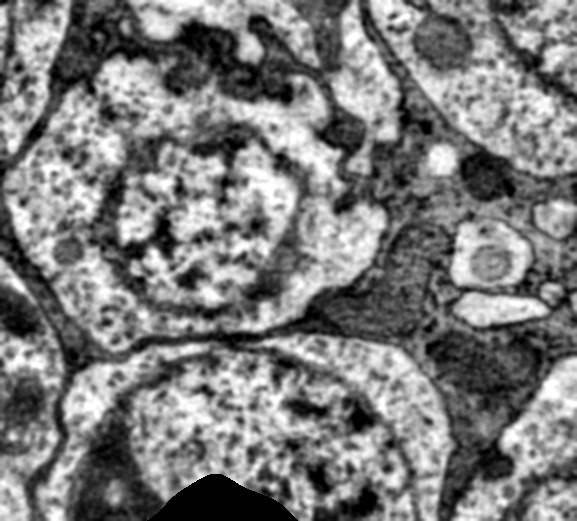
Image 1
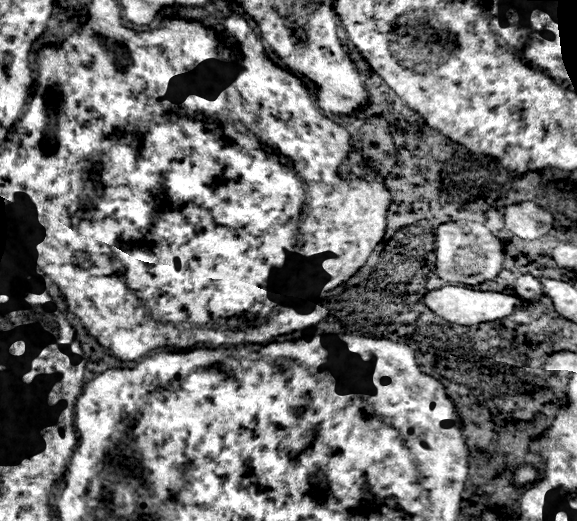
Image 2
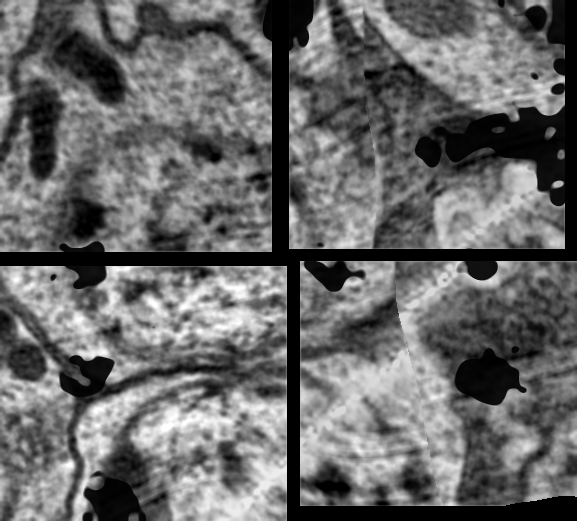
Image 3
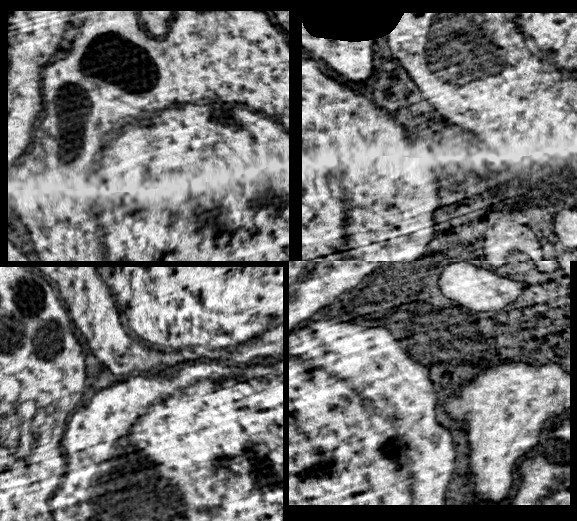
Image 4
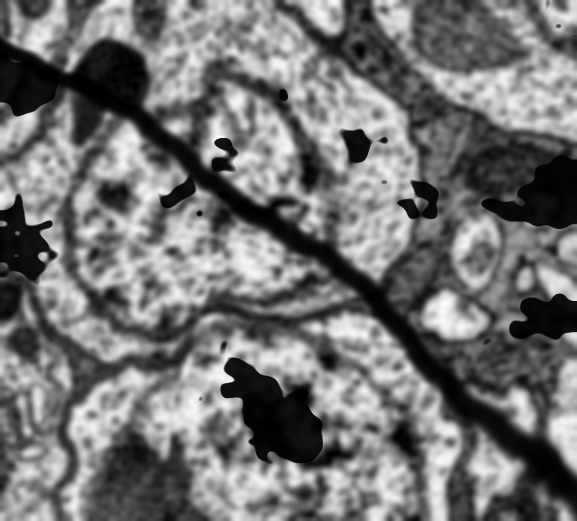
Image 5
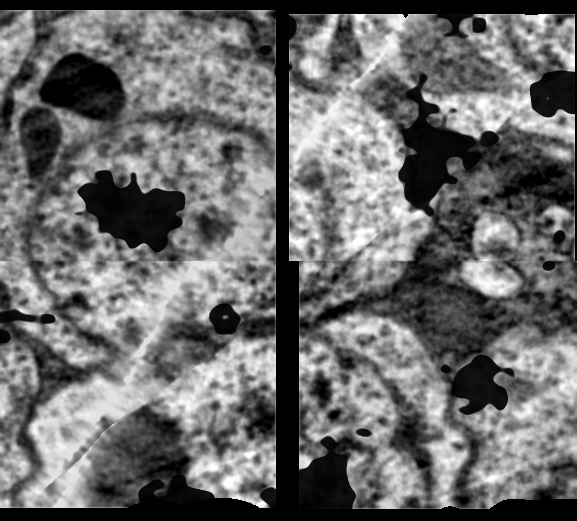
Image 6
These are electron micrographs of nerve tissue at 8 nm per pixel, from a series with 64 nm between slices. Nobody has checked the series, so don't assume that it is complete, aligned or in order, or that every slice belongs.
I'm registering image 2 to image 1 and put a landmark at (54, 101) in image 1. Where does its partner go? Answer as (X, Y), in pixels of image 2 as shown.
(36, 85)

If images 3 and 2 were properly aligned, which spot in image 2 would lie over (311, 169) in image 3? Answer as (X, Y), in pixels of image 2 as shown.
(313, 145)

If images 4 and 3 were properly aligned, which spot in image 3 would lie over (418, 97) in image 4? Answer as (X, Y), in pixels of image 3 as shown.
(380, 42)

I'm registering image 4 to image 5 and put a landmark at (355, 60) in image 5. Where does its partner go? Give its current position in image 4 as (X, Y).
(373, 87)

